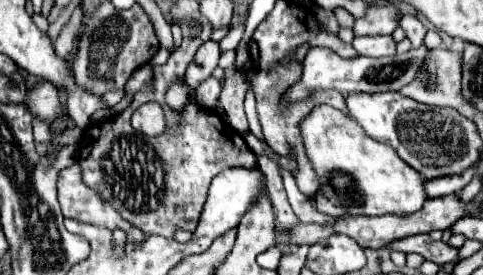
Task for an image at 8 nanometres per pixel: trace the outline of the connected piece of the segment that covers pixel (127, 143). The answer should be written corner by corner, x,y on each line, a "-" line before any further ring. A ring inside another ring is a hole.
183,36
181,46
169,56
169,60
163,66
153,68
153,90
149,88
137,92
131,106
119,116
111,118
107,128
105,122
91,124
79,142
79,166
83,170
83,182
97,190
101,198
105,198
129,224
137,226
147,236
161,234
169,238
175,228
193,232
207,200
211,180
227,168
257,166
257,156
249,150
245,140
235,134
215,112
201,106
189,106
189,110
181,114
181,130
177,130
177,134
147,138
131,128
131,114
141,104
163,104
169,82
185,74
185,68
201,44
203,36
195,40
-
153,194
161,194
157,208
153,208

